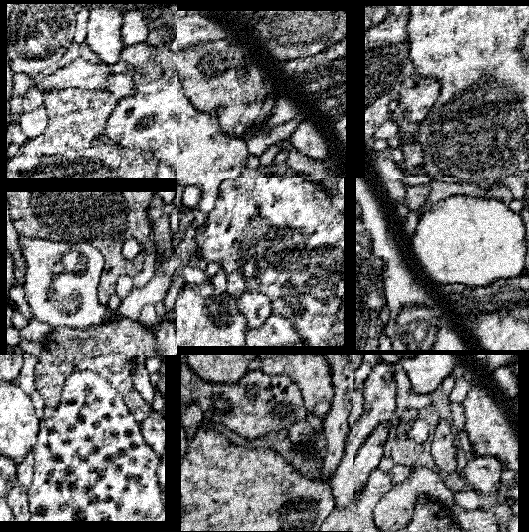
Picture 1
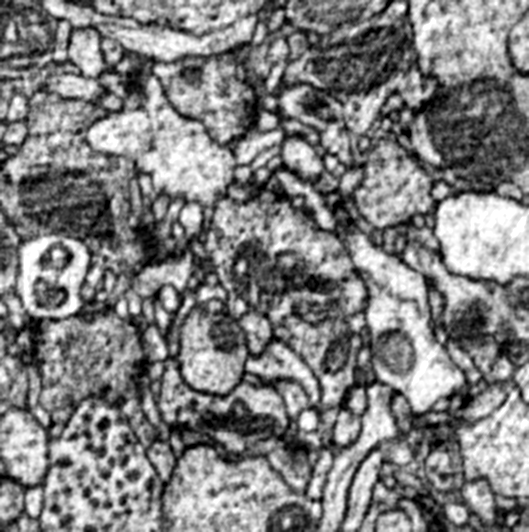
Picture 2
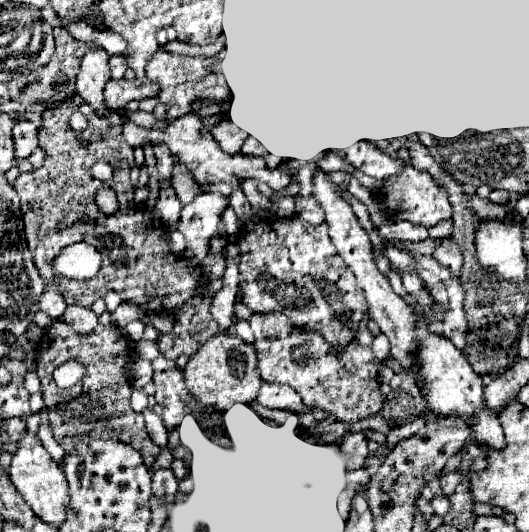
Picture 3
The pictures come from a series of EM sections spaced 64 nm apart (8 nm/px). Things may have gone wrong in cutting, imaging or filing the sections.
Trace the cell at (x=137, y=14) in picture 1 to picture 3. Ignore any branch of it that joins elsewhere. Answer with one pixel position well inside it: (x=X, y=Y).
(x=118, y=63)

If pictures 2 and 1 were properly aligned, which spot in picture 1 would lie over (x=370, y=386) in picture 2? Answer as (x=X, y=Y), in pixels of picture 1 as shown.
(x=376, y=372)

